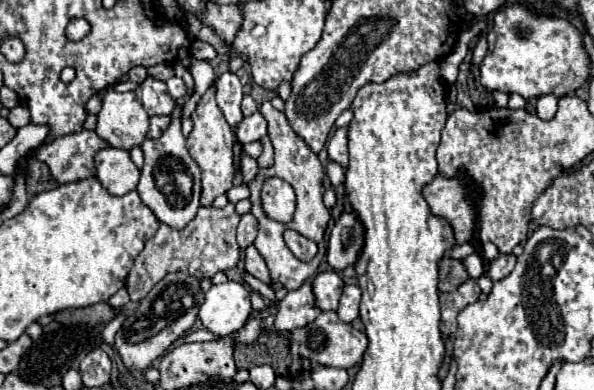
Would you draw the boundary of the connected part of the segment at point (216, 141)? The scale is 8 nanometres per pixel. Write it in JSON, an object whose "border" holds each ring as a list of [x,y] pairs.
{"border":[[[208,89],[204,93],[204,97],[200,99],[196,111],[192,113],[192,121],[194,121],[194,129],[186,139],[186,149],[192,155],[192,159],[198,163],[200,171],[202,171],[202,195],[200,195],[200,203],[212,205],[214,197],[226,193],[232,187],[232,179],[234,179],[234,165],[232,165],[232,147],[234,147],[234,137],[232,137],[232,129],[228,127],[228,121],[224,119],[222,111],[216,105],[214,99],[214,91]]]}

